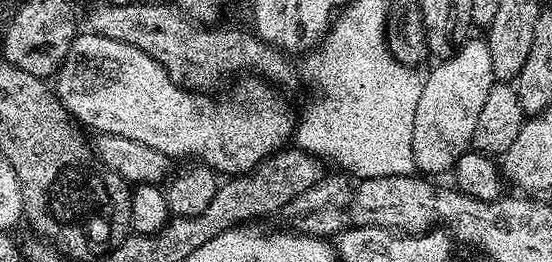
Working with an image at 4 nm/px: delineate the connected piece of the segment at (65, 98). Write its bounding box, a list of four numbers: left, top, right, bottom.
[55,32,295,176]

